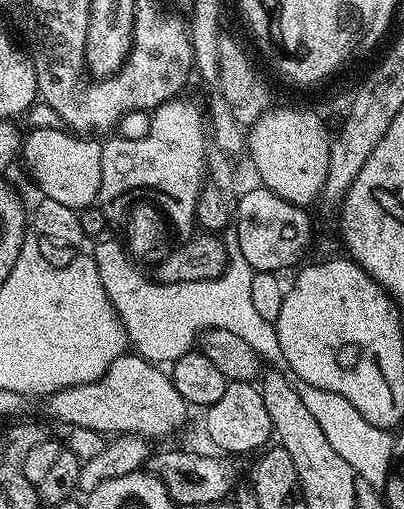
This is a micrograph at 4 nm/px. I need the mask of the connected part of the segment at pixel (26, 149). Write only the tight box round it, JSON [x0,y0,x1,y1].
[21,127,102,211]

